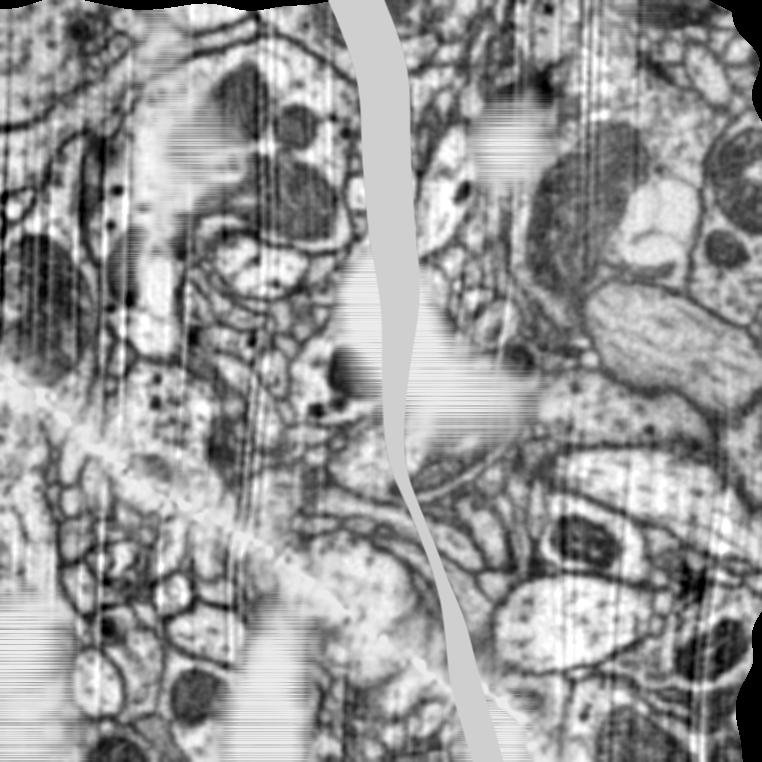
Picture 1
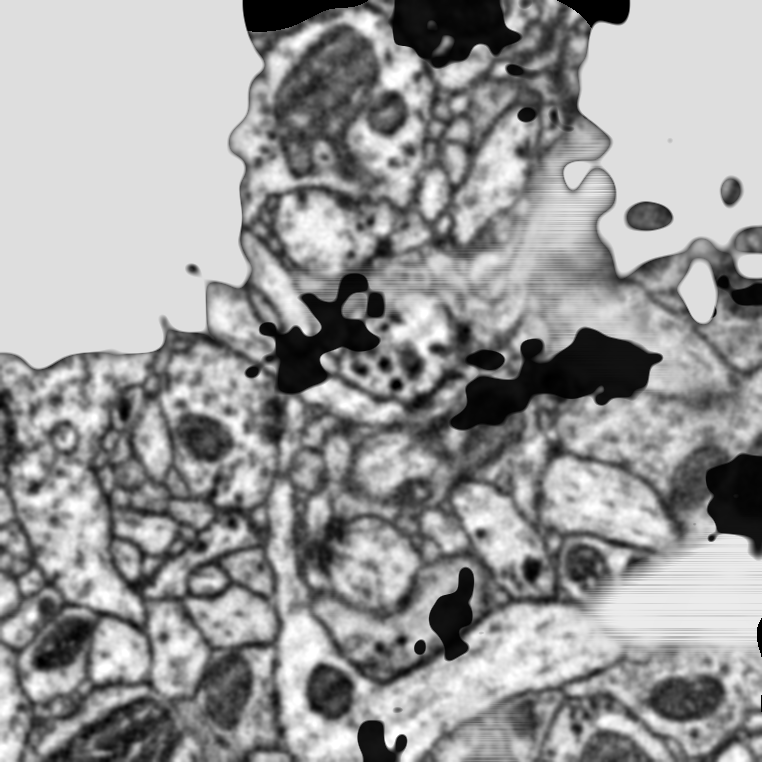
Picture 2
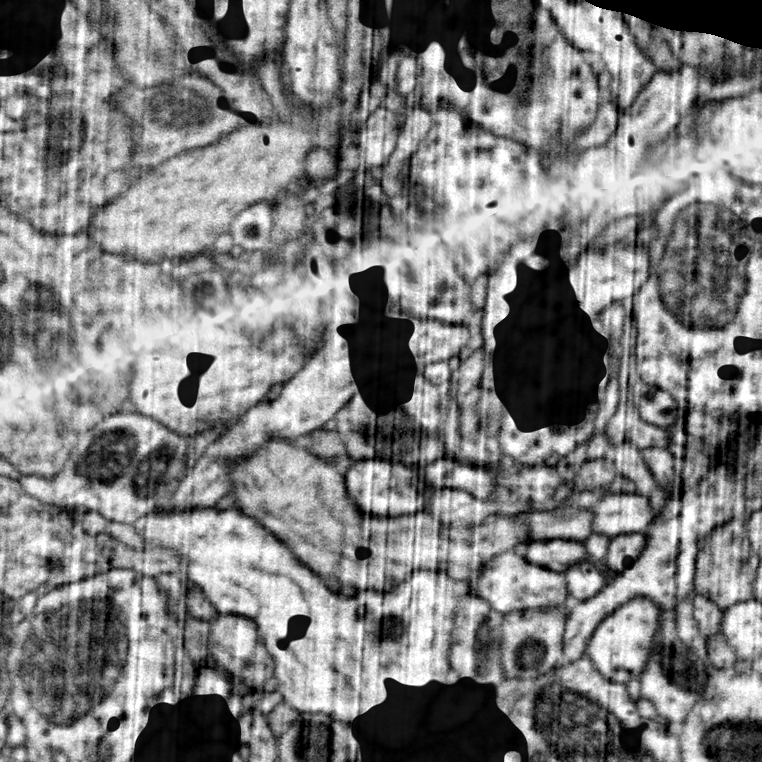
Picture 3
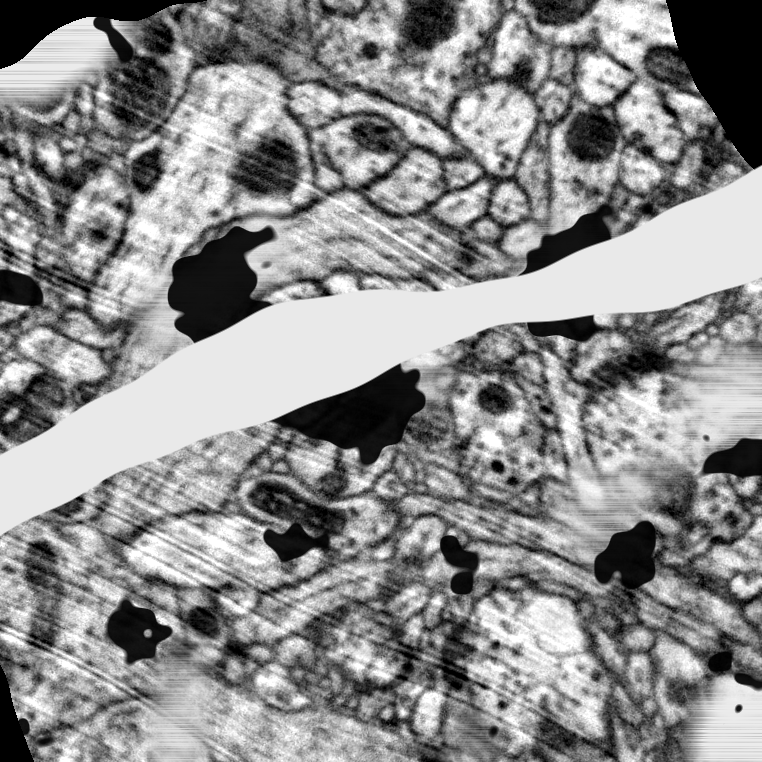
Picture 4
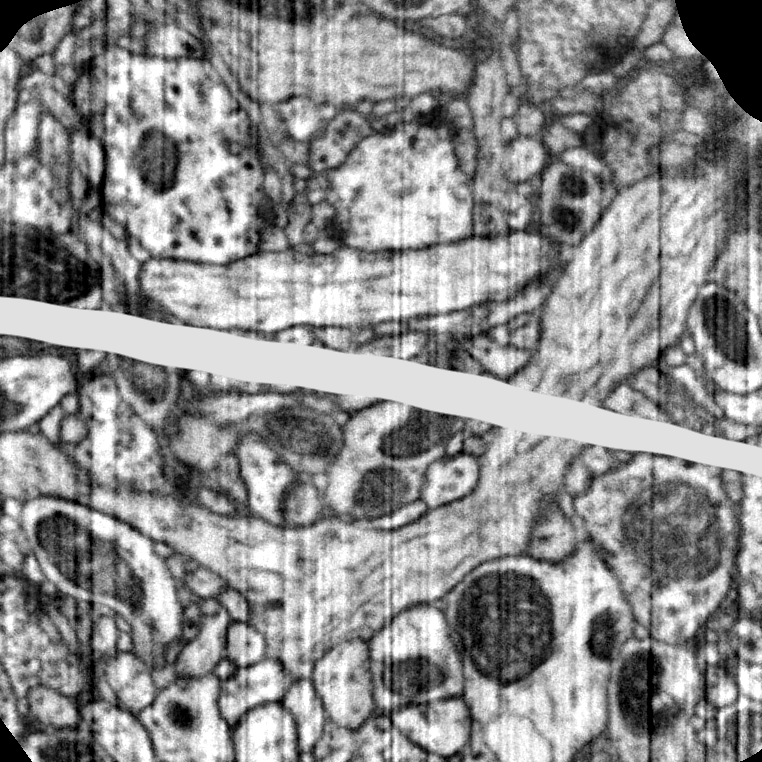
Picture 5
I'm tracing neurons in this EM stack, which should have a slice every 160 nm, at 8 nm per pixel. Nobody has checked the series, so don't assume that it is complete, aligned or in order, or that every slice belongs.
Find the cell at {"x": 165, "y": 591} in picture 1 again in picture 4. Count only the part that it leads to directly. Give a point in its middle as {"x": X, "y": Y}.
{"x": 456, "y": 208}

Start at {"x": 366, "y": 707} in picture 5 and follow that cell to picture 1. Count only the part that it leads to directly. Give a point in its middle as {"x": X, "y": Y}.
{"x": 223, "y": 635}

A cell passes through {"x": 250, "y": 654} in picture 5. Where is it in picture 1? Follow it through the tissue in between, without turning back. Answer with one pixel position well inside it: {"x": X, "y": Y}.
{"x": 78, "y": 584}

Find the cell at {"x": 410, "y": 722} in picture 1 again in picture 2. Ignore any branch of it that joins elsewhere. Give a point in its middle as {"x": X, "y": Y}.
{"x": 453, "y": 751}

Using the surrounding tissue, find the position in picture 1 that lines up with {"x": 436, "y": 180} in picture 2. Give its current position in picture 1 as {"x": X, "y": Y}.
{"x": 351, "y": 184}

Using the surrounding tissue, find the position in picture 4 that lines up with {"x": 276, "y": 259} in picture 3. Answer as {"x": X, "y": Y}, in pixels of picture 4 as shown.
{"x": 294, "y": 645}

